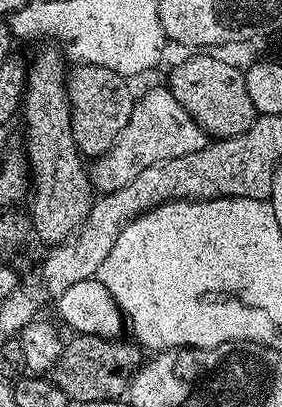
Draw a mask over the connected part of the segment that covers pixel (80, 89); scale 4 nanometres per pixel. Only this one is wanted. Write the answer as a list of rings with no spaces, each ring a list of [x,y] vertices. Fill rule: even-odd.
[[[79,63],[68,72],[65,80],[67,97],[71,101],[71,128],[75,130],[75,145],[79,152],[87,159],[108,153],[111,144],[117,135],[121,135],[121,131],[125,131],[125,123],[129,123],[133,115],[136,94],[131,94],[127,86],[130,84],[117,71],[107,67]]]

